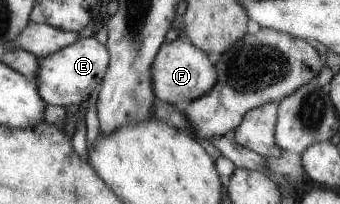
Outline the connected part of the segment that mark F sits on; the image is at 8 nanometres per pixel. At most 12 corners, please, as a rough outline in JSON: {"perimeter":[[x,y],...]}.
{"perimeter":[[179,36],[151,63],[155,96],[172,106],[217,82],[208,54]]}

